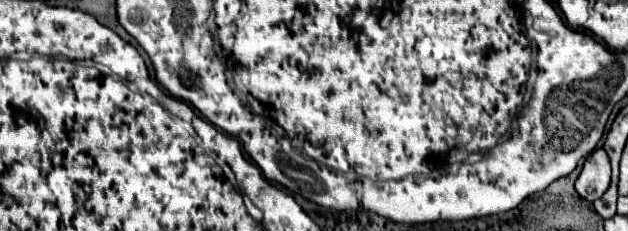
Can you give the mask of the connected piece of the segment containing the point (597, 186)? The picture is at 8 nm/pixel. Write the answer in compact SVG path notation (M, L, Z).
M595 149L583 163L583 171L575 181L577 193L587 199L595 201L599 199L611 183L611 165L605 149Z

